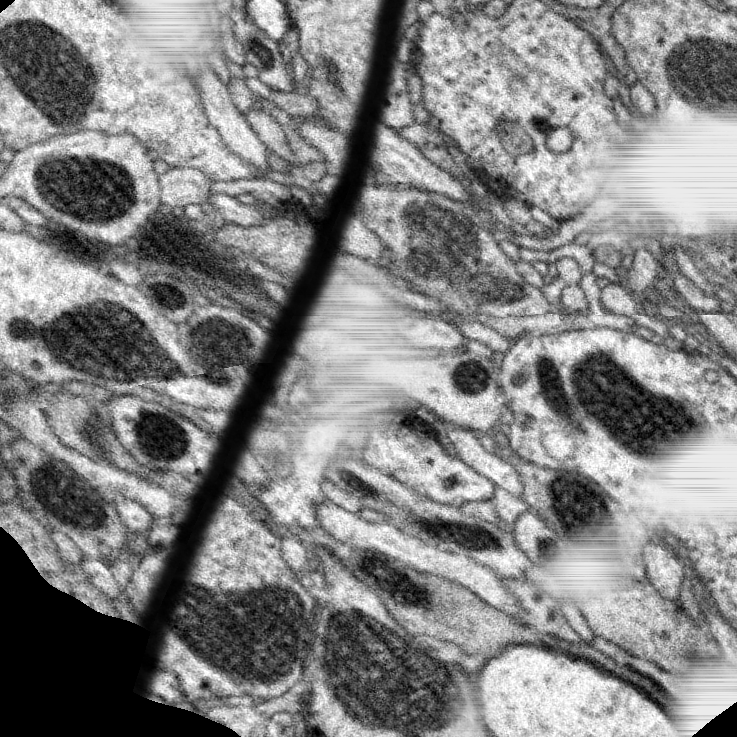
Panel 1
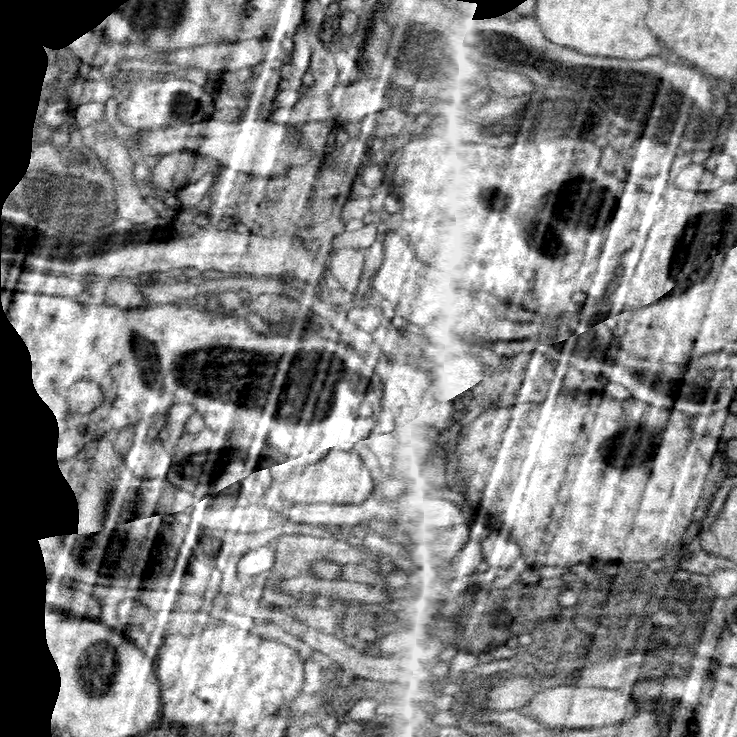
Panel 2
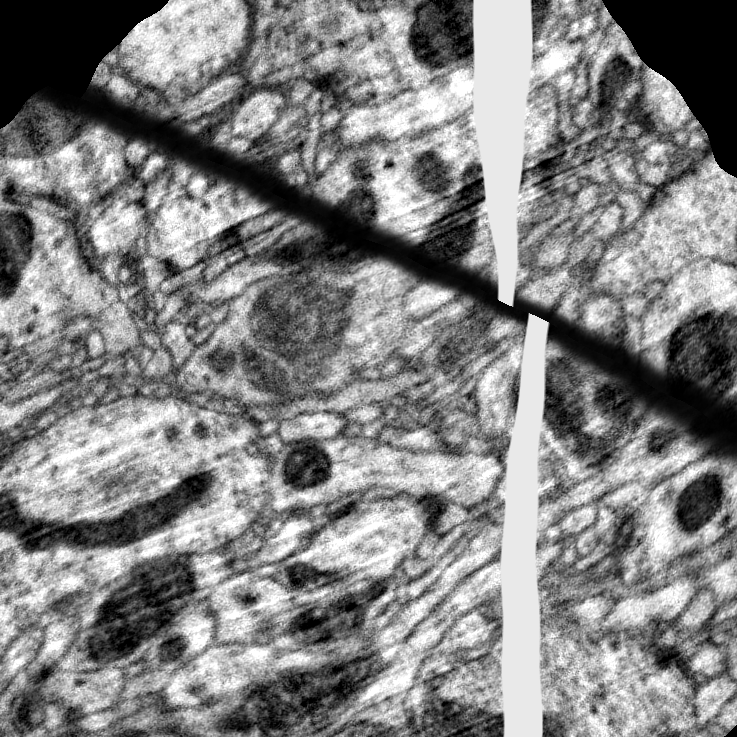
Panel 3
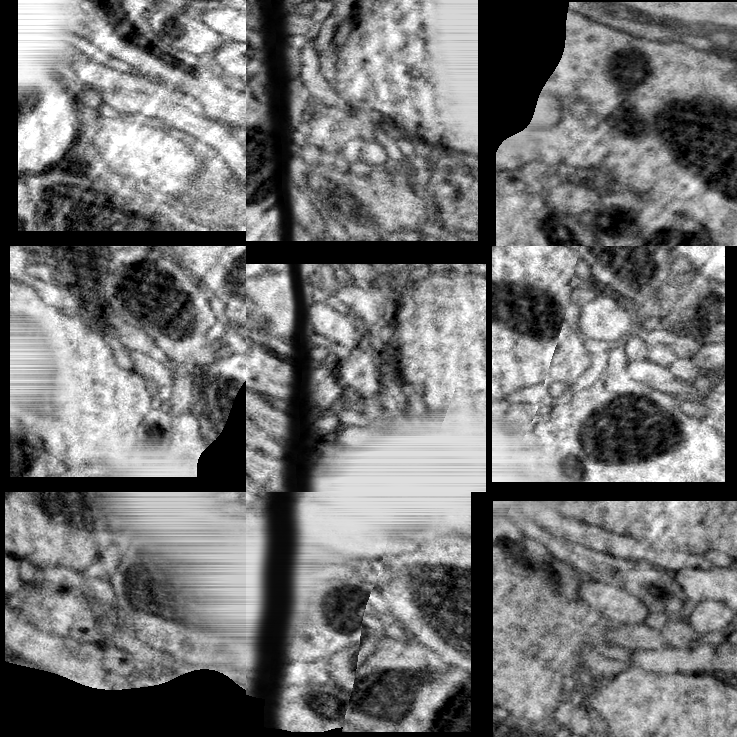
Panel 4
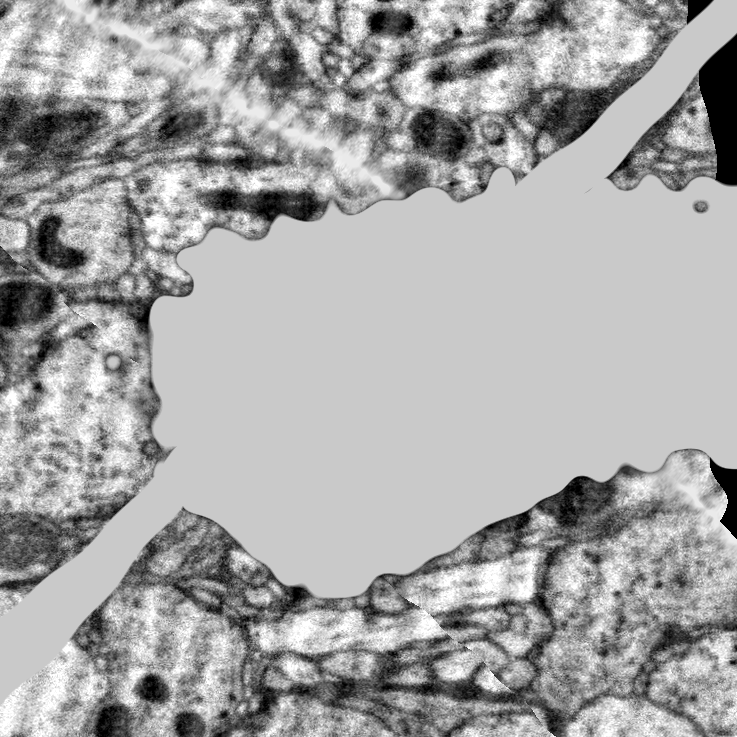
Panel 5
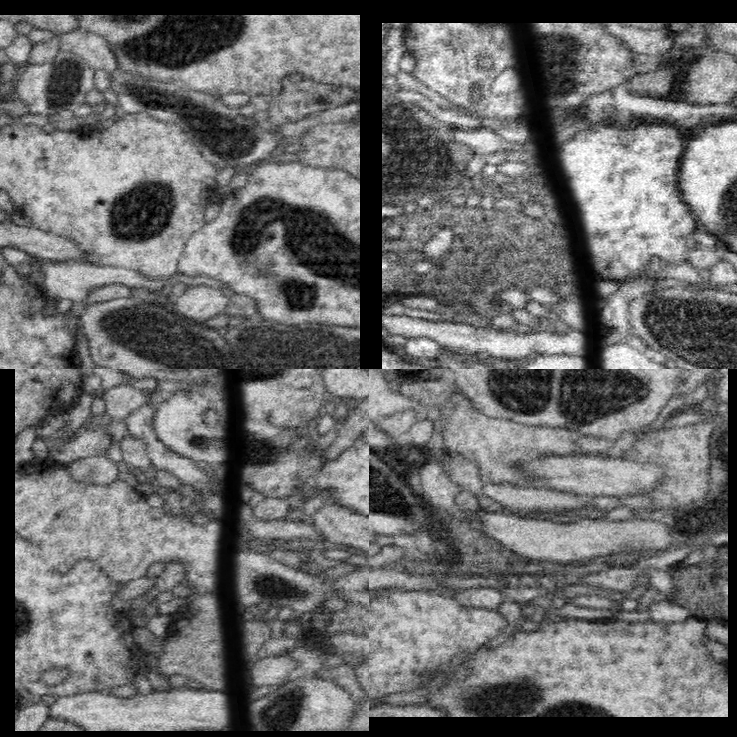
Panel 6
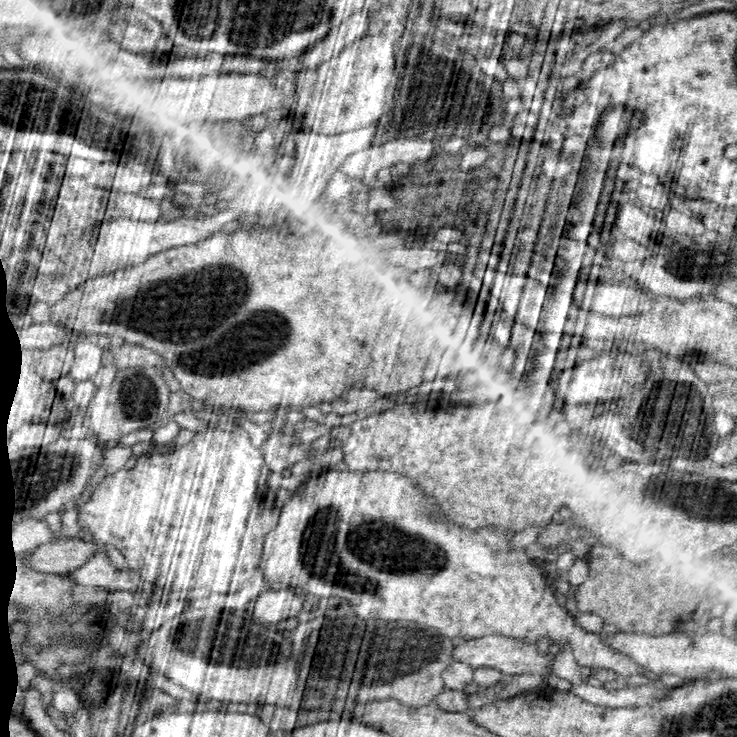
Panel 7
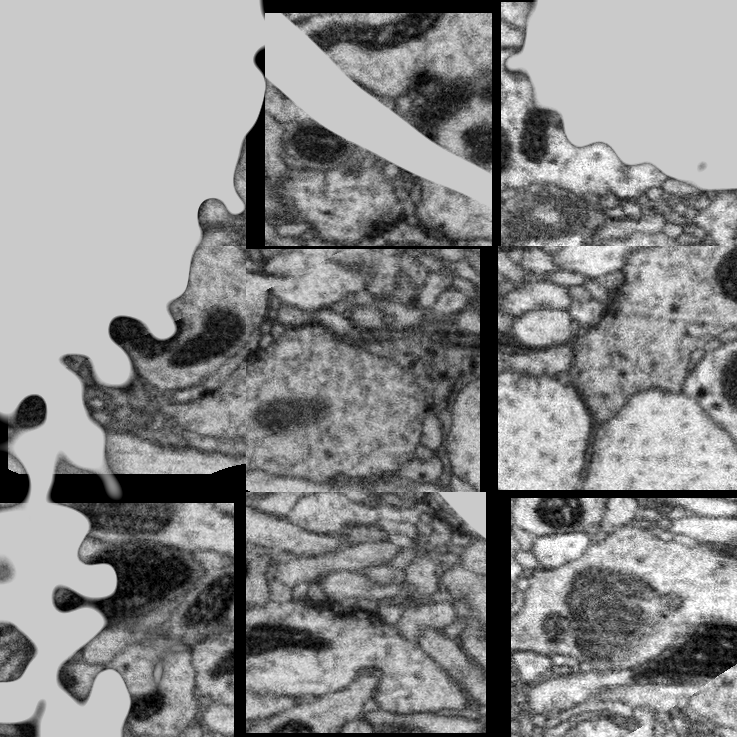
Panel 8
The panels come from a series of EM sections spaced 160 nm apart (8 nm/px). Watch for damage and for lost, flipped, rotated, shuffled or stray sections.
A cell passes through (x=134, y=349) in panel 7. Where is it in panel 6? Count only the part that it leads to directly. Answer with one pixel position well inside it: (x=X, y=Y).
(x=93, y=48)

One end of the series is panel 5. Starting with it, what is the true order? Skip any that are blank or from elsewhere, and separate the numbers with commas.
5, 8, 3, 1, 4, 2, 6, 7

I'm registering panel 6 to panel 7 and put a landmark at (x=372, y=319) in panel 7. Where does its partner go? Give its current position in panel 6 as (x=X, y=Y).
(x=322, y=19)

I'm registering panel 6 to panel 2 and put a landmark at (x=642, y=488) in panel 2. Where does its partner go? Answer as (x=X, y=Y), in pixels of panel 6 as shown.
(x=563, y=694)

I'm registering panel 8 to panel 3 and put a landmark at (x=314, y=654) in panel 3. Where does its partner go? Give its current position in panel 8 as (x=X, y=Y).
(x=179, y=606)

